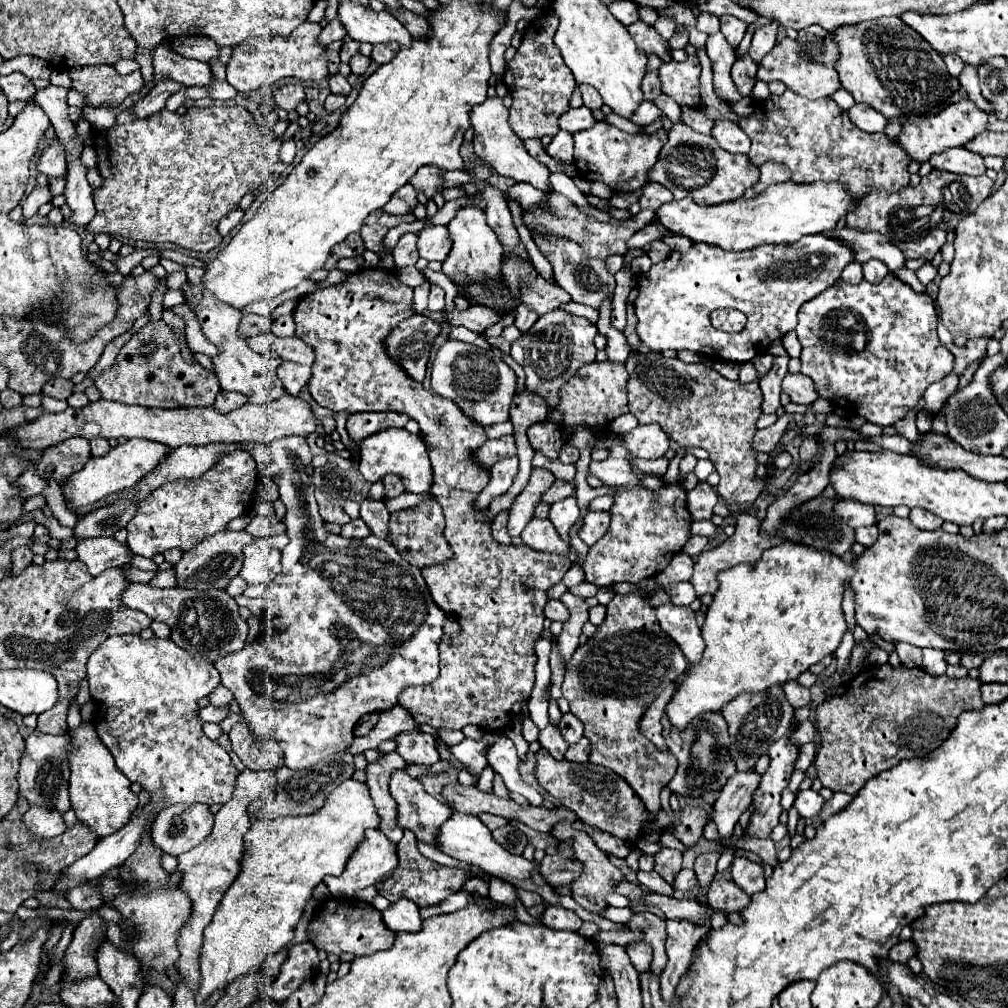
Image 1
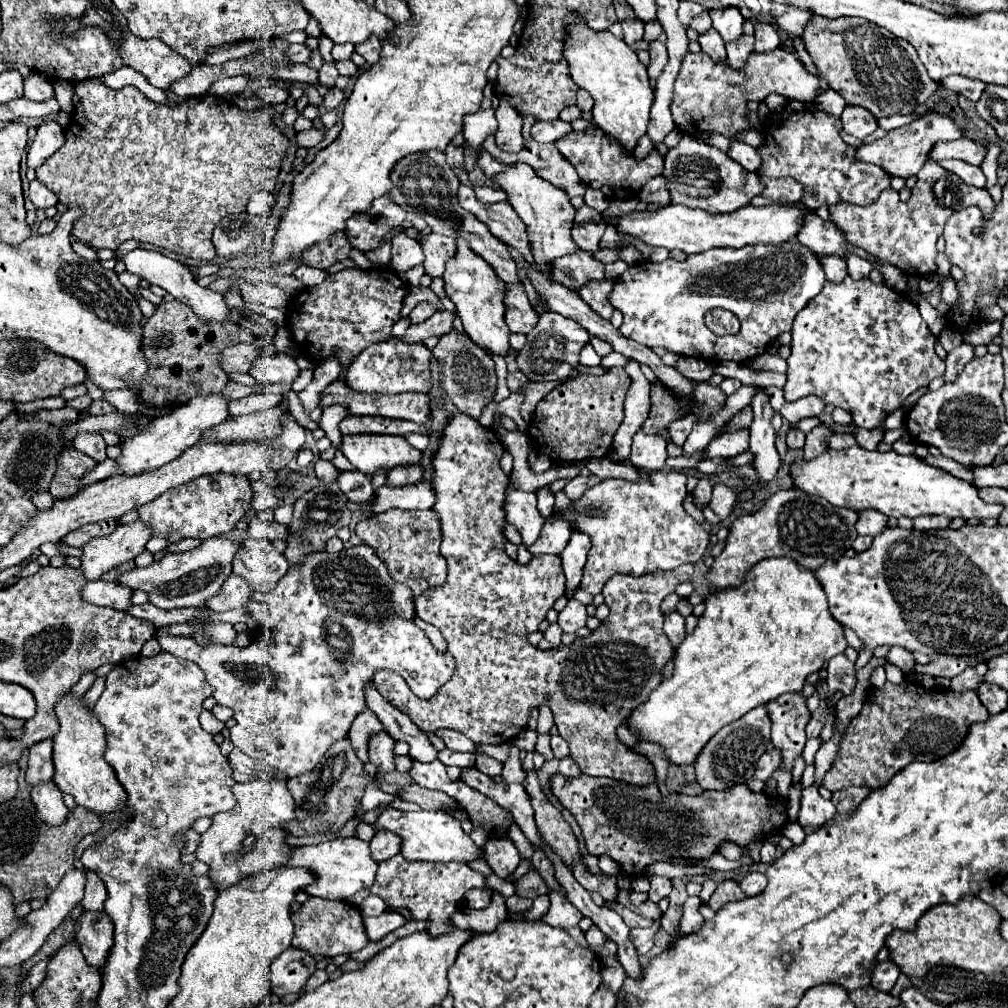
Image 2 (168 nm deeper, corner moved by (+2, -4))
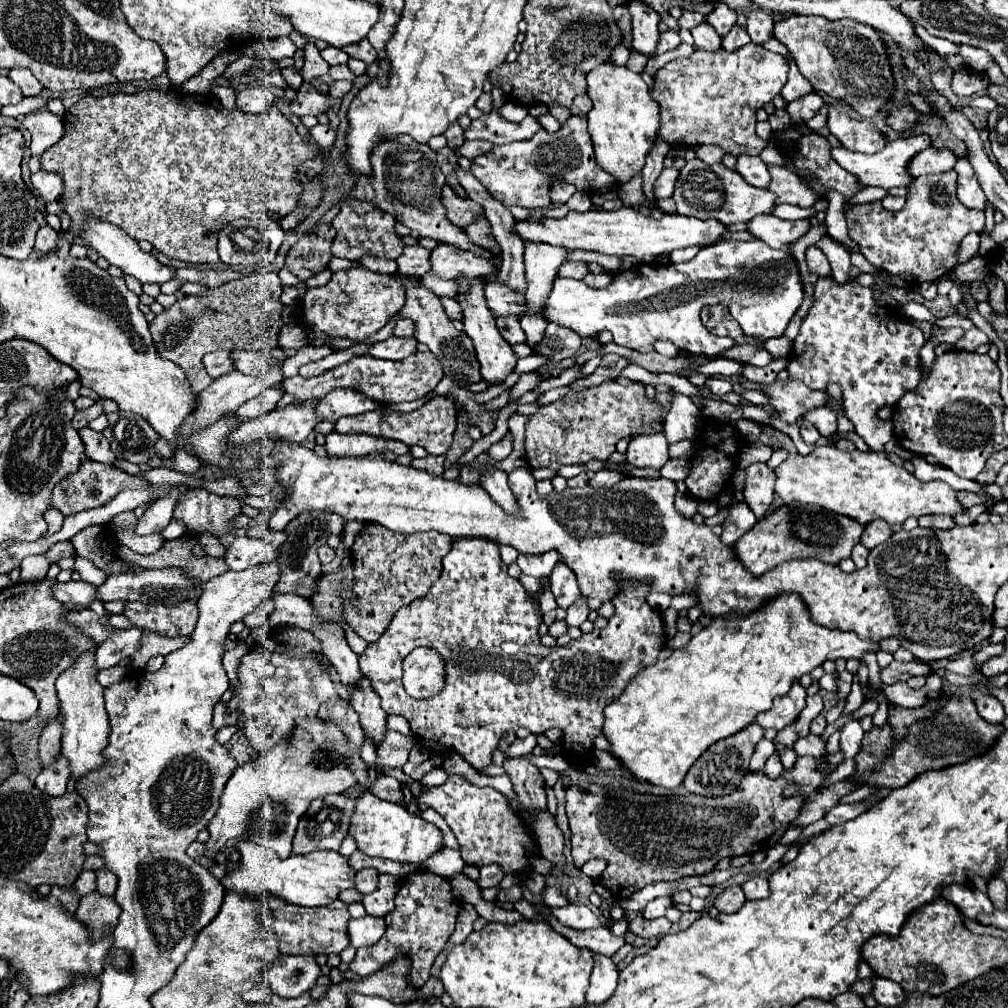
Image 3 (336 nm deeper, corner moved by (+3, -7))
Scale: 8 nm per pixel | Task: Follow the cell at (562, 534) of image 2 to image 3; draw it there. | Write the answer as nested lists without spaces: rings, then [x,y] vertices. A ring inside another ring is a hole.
[[[550,551],[544,555],[518,555],[516,561],[522,569],[524,575],[532,575],[532,577],[548,577],[554,569],[554,565],[558,563],[558,553]]]

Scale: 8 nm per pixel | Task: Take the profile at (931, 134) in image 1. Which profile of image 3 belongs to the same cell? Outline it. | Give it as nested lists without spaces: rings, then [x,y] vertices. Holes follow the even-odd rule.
[[[914,135],[914,137],[906,137],[906,139],[900,137],[900,139],[892,141],[892,143],[888,143],[882,151],[878,151],[874,155],[852,153],[852,151],[848,151],[844,147],[832,147],[830,155],[842,169],[852,173],[862,187],[884,187],[884,189],[890,189],[890,187],[908,187],[910,185],[912,177],[908,175],[908,161],[918,151],[922,151],[926,147],[930,147],[930,137],[928,135]]]

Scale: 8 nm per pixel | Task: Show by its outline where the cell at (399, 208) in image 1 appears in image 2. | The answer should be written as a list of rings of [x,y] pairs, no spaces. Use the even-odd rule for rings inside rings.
[[[381,196],[373,200],[373,206],[353,218],[347,220],[347,236],[353,248],[357,250],[373,250],[379,246],[383,236],[393,228],[403,224],[405,210],[399,204],[393,204],[389,196]]]

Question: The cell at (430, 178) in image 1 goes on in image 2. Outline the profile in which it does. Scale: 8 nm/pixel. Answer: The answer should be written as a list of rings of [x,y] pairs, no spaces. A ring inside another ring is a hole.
[[[437,150],[423,152],[423,154],[419,154],[419,162],[415,156],[405,156],[393,168],[391,180],[395,184],[395,188],[389,192],[391,200],[401,204],[407,212],[419,212],[421,210],[423,216],[427,216],[427,222],[433,228],[433,232],[447,234],[453,238],[459,238],[459,236],[465,238],[469,242],[471,250],[475,254],[479,254],[481,258],[485,258],[493,266],[493,270],[499,274],[501,280],[505,280],[507,284],[523,286],[521,278],[517,276],[517,264],[509,256],[507,246],[489,232],[489,226],[481,224],[481,220],[477,220],[473,214],[469,214],[467,210],[463,210],[459,206],[457,188],[461,182],[455,176],[455,172],[451,170],[451,166],[447,164],[443,152],[437,152]]]

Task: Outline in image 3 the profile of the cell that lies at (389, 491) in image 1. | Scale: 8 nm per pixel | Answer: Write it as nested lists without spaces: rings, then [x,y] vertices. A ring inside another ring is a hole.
[[[428,455],[424,459],[414,459],[412,467],[424,469],[432,475],[442,475],[444,473],[444,459],[446,459],[446,455]]]

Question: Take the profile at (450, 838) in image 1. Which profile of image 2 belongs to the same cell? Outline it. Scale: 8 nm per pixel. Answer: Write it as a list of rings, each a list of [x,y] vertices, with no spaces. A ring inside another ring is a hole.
[[[383,804],[383,812],[381,812],[379,820],[373,826],[377,830],[385,828],[385,830],[391,830],[397,836],[401,836],[403,838],[401,854],[407,860],[427,860],[427,862],[443,862],[443,864],[447,864],[447,862],[469,864],[469,862],[483,856],[483,850],[471,840],[469,834],[463,832],[461,820],[455,818],[453,814],[445,812],[445,810],[437,810],[437,812],[425,812],[425,810],[401,812],[401,810],[393,810],[393,808]]]

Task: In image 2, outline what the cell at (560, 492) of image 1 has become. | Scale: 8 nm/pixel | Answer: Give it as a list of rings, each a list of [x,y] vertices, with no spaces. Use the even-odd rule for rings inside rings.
[[[577,476],[577,478],[573,478],[573,480],[563,488],[563,492],[567,494],[567,498],[571,498],[571,500],[579,500],[581,494],[585,494],[585,490],[591,488],[591,486],[597,484],[597,482],[599,482],[597,476],[589,476],[589,478]]]

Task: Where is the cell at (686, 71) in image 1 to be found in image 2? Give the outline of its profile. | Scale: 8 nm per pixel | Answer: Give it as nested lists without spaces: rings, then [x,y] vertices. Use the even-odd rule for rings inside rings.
[[[777,48],[773,52],[753,52],[749,56],[749,62],[745,64],[745,68],[739,72],[739,70],[733,70],[727,62],[713,62],[707,54],[699,52],[699,54],[691,54],[687,52],[685,58],[683,58],[683,68],[681,72],[677,74],[677,80],[675,80],[675,86],[673,86],[673,104],[671,104],[671,114],[673,114],[673,120],[677,124],[677,128],[681,132],[687,132],[691,136],[699,136],[703,132],[719,132],[719,134],[725,134],[727,138],[733,138],[735,132],[739,130],[747,130],[749,128],[749,122],[747,122],[747,108],[745,104],[749,100],[765,100],[771,92],[775,94],[781,94],[781,96],[787,96],[791,100],[799,100],[799,102],[813,102],[817,98],[821,90],[821,78],[807,72],[807,68],[803,66],[803,62],[787,52],[785,48]]]

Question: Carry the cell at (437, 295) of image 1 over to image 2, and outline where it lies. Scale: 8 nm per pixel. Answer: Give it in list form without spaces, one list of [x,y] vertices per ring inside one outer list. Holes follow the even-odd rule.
[[[421,302],[421,304],[417,304],[415,308],[413,308],[413,312],[411,312],[411,324],[419,324],[419,322],[423,322],[423,320],[427,320],[429,316],[433,316],[435,314],[435,306],[431,306],[429,302]]]

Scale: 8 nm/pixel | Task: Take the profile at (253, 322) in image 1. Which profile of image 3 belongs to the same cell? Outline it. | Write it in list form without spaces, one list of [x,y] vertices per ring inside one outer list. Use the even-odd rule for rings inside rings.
[[[254,271],[242,279],[228,281],[218,289],[208,289],[204,295],[186,295],[178,299],[172,307],[150,321],[150,333],[160,357],[180,365],[192,389],[200,393],[212,383],[212,377],[204,371],[202,357],[218,349],[274,349],[284,325],[280,311],[282,307],[264,283],[262,273]]]

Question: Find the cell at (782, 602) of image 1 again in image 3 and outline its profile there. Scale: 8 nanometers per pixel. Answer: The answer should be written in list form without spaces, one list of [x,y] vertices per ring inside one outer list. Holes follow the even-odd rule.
[[[780,595],[768,601],[762,609],[746,615],[726,615],[712,619],[684,649],[676,649],[668,659],[656,661],[630,679],[626,691],[604,707],[602,735],[610,743],[610,755],[642,783],[674,789],[682,783],[692,763],[708,749],[708,745],[730,737],[750,723],[760,711],[768,711],[776,697],[790,691],[792,683],[826,659],[862,659],[870,651],[878,651],[878,641],[860,639],[856,633],[826,629],[812,623],[804,601],[798,595]]]

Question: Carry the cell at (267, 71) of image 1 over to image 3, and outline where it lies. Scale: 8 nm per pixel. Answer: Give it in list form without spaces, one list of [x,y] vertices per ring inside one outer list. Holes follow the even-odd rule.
[[[304,81],[298,89],[296,99],[290,103],[290,109],[298,117],[320,115],[320,113],[326,113],[330,109],[330,101],[322,91],[318,91],[314,85]]]

